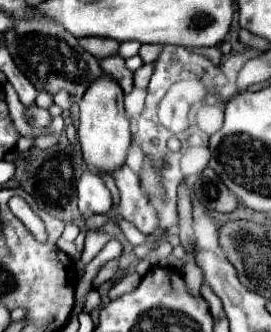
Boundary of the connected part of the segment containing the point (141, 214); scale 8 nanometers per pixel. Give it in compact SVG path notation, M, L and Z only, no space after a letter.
M122 164L118 170L112 172L112 176L120 190L120 204L112 208L110 218L116 224L120 224L120 220L126 220L144 234L154 232L158 226L156 208L150 206L144 192L140 190L138 176L128 168L128 164Z

